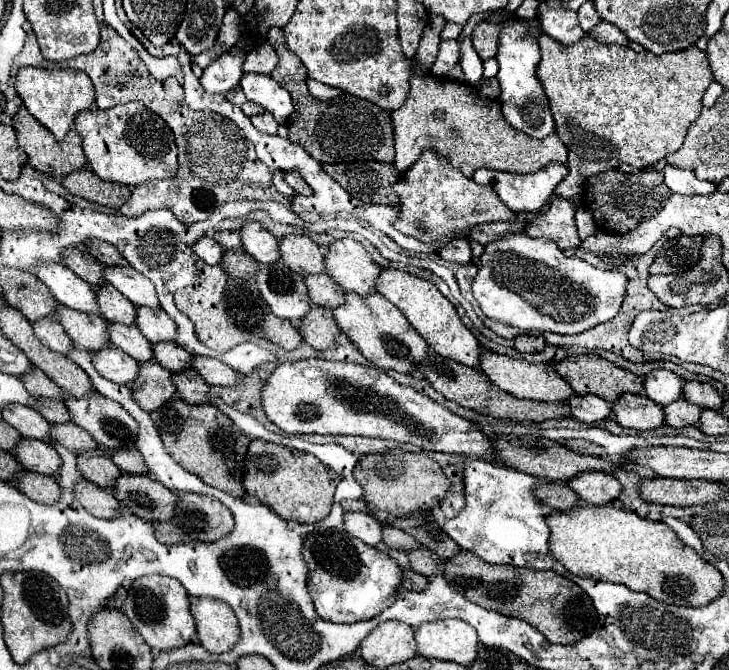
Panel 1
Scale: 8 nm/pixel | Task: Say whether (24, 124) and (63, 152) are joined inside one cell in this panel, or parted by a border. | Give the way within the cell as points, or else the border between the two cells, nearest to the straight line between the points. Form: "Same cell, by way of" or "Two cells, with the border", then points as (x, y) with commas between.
Same cell, by way of (43, 152)

